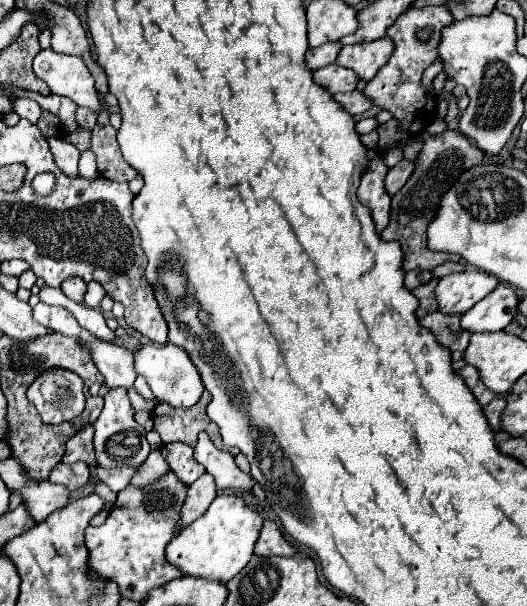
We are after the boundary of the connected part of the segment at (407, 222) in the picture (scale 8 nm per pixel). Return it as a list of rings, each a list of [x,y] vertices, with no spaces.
[[[447,128],[441,134],[429,134],[423,130],[421,134],[417,134],[417,138],[421,138],[423,148],[415,160],[415,172],[411,174],[407,184],[397,194],[393,194],[391,222],[381,232],[381,238],[401,242],[401,248],[405,252],[405,260],[403,260],[405,270],[415,270],[415,268],[433,270],[445,260],[455,260],[455,262],[461,260],[459,254],[457,256],[441,254],[441,252],[429,250],[427,246],[427,226],[437,216],[441,194],[445,194],[445,190],[449,190],[449,186],[453,186],[453,182],[457,182],[457,178],[465,170],[481,164],[485,160],[485,152],[477,150],[477,146],[469,138],[465,138],[461,132],[451,130],[451,128]]]

